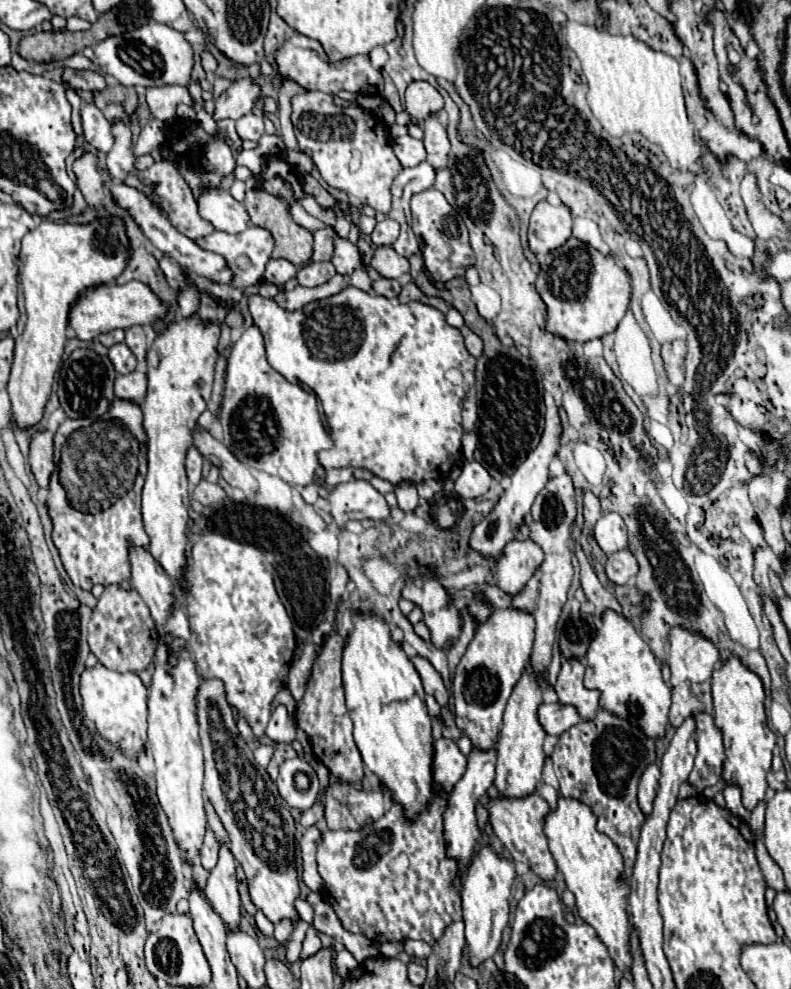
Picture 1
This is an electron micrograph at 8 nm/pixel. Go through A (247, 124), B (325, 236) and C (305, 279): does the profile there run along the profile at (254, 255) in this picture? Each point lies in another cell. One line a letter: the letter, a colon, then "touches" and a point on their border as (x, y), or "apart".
A: apart
B: apart
C: apart

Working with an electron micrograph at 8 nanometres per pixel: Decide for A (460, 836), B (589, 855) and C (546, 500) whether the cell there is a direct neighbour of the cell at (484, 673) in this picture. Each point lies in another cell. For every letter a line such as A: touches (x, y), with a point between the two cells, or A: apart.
A: touches (483, 749)
B: apart
C: touches (534, 629)

